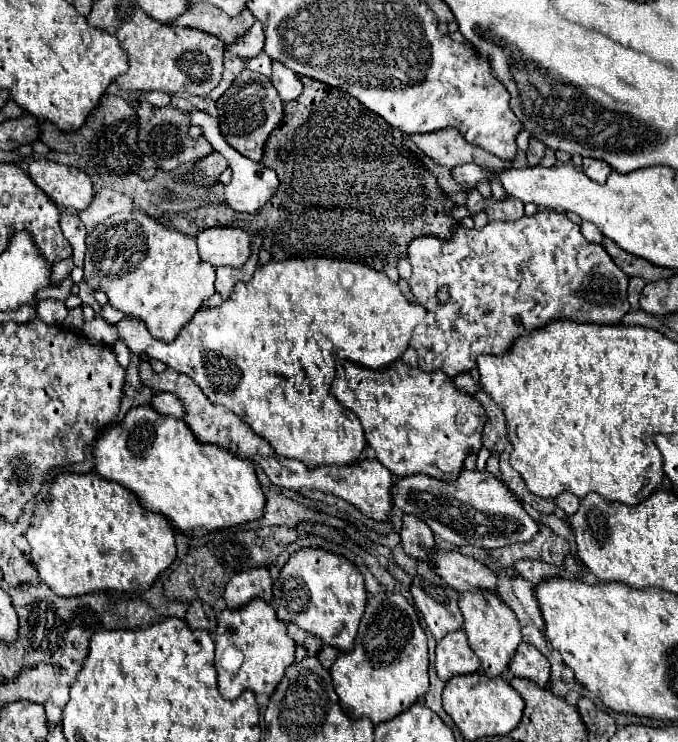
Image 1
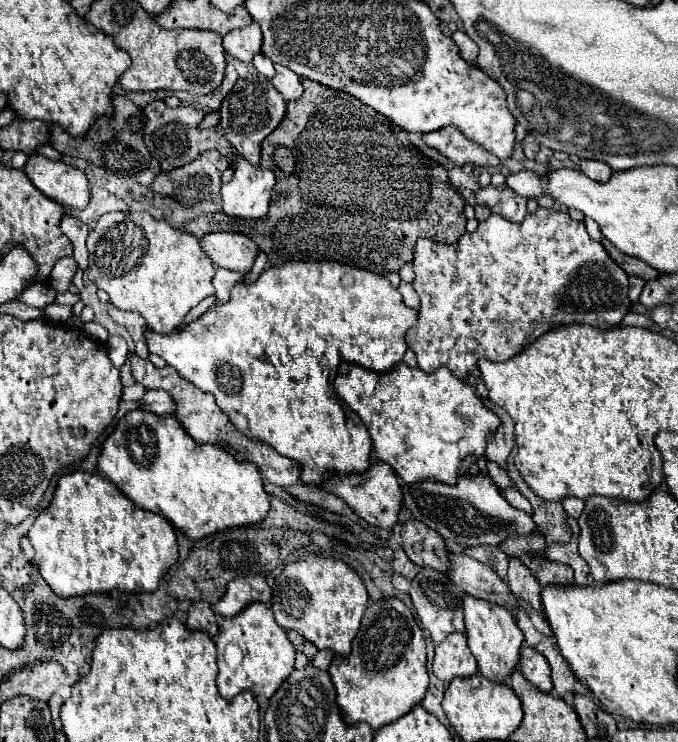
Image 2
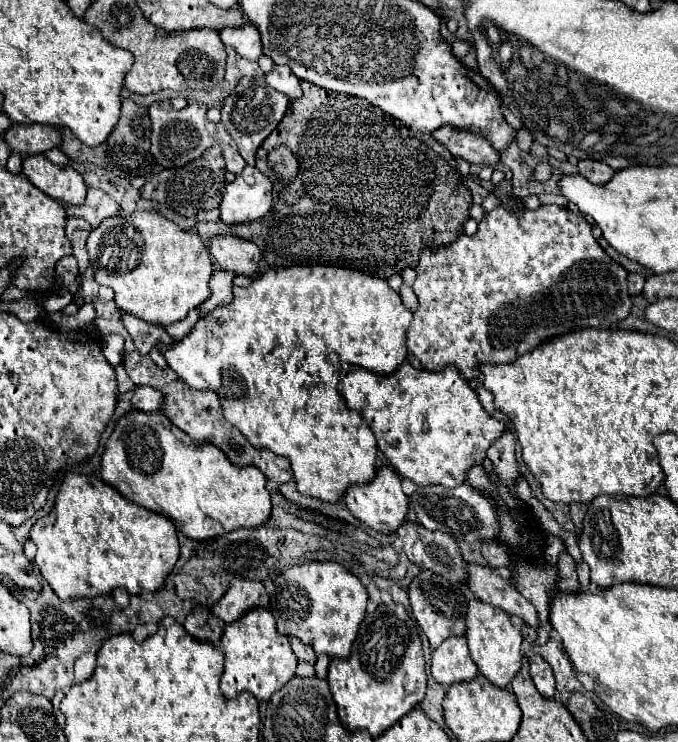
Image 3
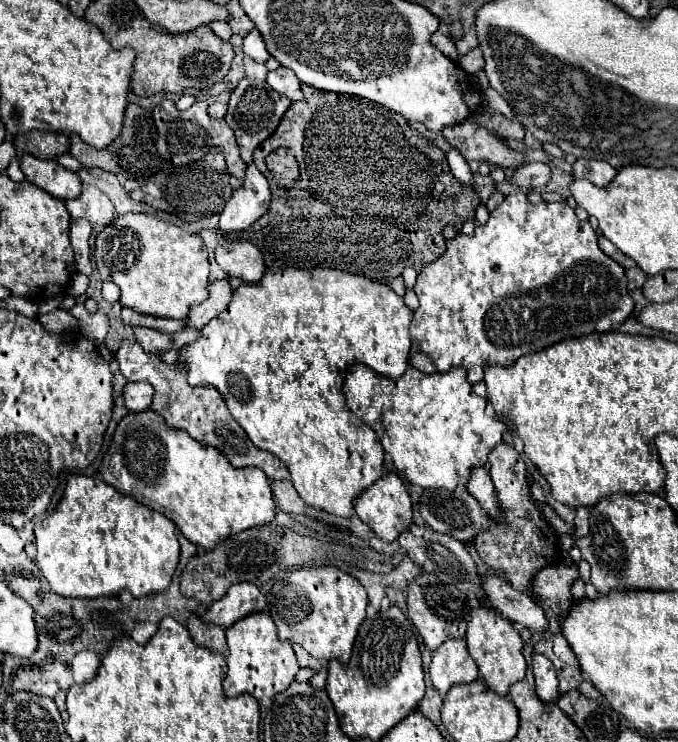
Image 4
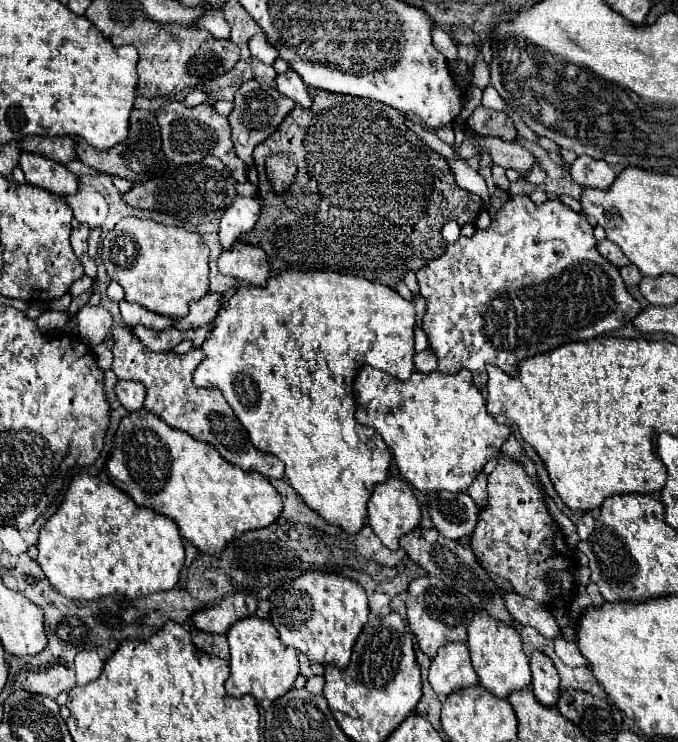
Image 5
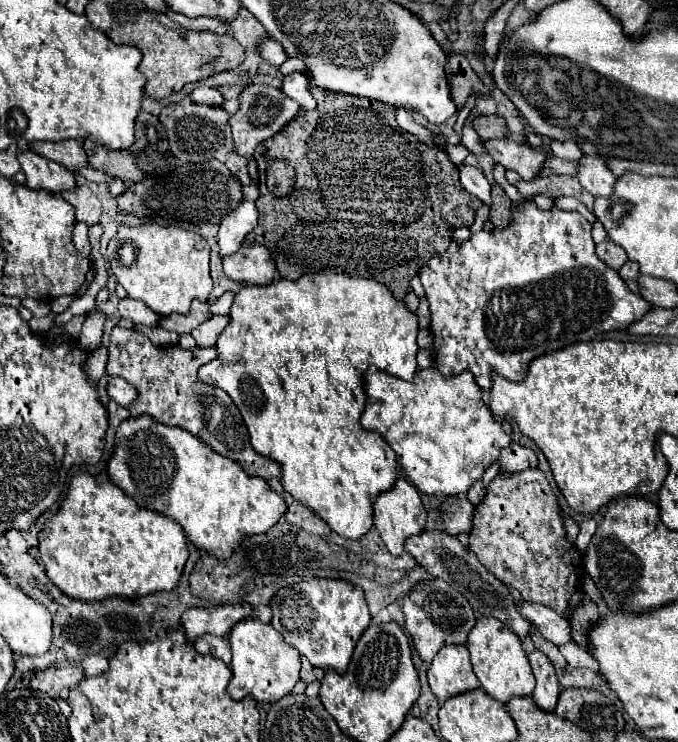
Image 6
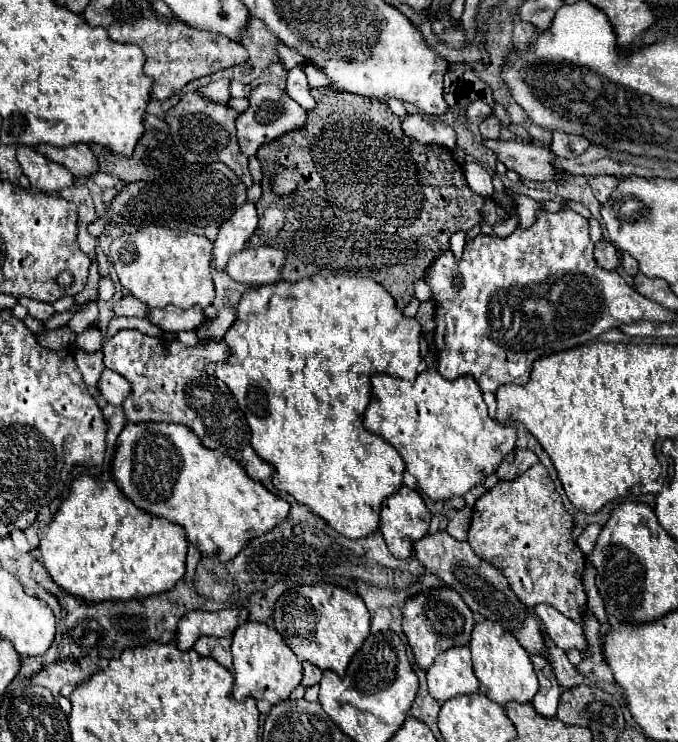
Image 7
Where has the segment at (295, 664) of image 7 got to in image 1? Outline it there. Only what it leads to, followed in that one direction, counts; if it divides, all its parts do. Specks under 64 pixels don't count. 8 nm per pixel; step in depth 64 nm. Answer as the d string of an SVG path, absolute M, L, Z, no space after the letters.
M252 600L240 608L224 608L218 616L218 624L214 630L214 642L216 642L216 670L218 670L218 690L222 698L234 700L244 690L252 690L254 694L266 694L270 696L278 682L284 676L284 670L294 662L294 650L296 644L286 632L286 624L276 620L276 610L266 604L264 600Z

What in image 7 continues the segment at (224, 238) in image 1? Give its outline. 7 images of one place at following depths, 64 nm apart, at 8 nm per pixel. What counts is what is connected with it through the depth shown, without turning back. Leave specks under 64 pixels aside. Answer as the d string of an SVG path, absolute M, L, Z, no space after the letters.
M274 246L244 248L228 260L226 274L246 286L264 286L280 280L282 264L284 252Z

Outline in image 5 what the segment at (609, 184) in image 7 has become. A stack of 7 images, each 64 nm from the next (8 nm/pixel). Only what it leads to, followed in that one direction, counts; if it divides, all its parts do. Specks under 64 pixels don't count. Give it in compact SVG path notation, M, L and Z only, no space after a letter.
M578 156L576 162L570 164L570 174L580 186L600 190L606 190L616 178L616 172L610 164L606 164L604 160L594 160L590 156Z

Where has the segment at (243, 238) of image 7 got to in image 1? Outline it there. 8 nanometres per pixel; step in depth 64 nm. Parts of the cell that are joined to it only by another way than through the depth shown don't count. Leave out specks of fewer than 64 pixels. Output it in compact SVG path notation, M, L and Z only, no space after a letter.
M190 110L188 114L190 114L192 124L202 126L204 136L208 138L208 142L212 144L212 148L214 148L216 152L224 154L226 160L228 160L228 164L230 164L230 168L234 170L232 182L226 186L226 192L224 192L226 204L228 204L232 210L236 210L236 212L246 212L246 214L258 212L258 208L262 208L266 202L270 202L270 198L272 198L272 196L276 194L276 190L278 190L278 184L280 184L280 182L278 182L278 178L276 178L276 172L270 170L270 168L266 168L262 162L254 162L254 160L244 158L244 156L242 156L240 152L236 152L230 144L226 144L224 138L222 138L222 134L220 134L220 130L218 130L218 122L216 122L214 118L210 118L206 112Z

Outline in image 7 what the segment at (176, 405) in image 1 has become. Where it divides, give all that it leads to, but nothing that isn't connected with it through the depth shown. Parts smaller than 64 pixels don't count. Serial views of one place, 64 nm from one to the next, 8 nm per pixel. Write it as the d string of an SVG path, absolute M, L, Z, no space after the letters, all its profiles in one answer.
M104 368L104 372L102 372L102 378L100 378L100 382L98 382L98 390L102 392L102 396L110 402L110 404L114 404L114 406L122 406L122 402L130 396L130 392L132 392L132 388L130 388L130 384L122 378L122 376L118 376L118 372L112 372L112 370L108 370L108 368Z

